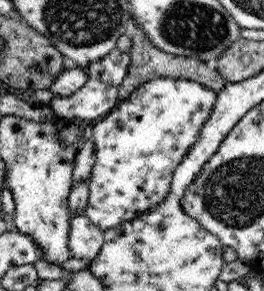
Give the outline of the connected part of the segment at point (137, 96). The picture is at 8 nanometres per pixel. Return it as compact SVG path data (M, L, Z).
M164 77L163 79L152 79L147 83L142 83L139 87L136 87L136 90L132 91L132 93L128 95L128 98L119 101L119 103L117 103L104 117L100 117L97 121L90 123L88 130L91 130L91 132L87 132L87 137L92 143L94 143L94 164L92 164L90 175L86 180L88 198L83 209L84 217L87 217L90 220L90 223L93 223L101 230L108 228L115 229L121 225L121 222L130 221L138 214L146 213L146 211L150 211L150 209L154 209L156 205L160 204L168 194L171 183L170 179L174 168L180 163L182 157L186 155L186 151L194 145L194 141L198 139L198 135L201 133L201 128L208 120L216 99L216 92L208 87L203 87L200 83L195 83L194 81L187 81L186 79L170 79L168 77Z

